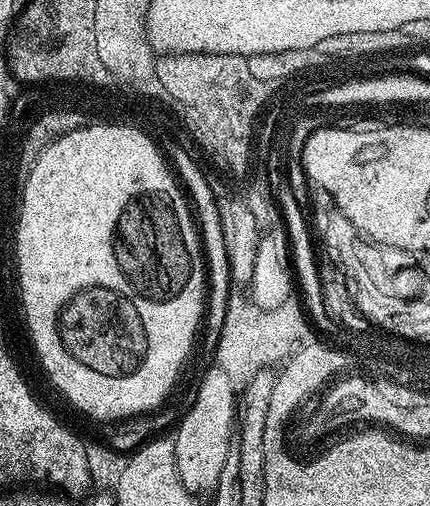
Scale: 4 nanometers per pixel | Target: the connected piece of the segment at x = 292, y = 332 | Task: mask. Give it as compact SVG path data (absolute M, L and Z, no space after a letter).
M292 295L271 310L259 308L245 301L244 303L236 301L233 297L228 299L215 347L215 365L227 373L231 379L244 380L250 369L259 369L264 366L263 345L270 347L269 351L275 357L294 354L301 347L314 346L316 332L302 302L296 296Z

